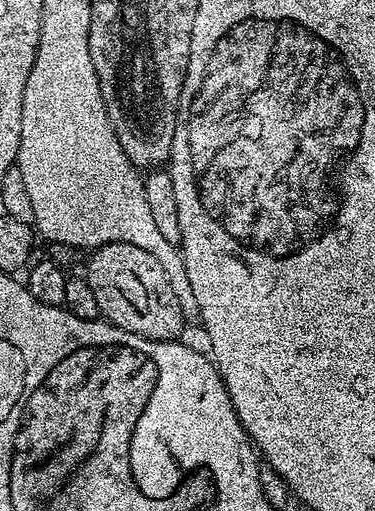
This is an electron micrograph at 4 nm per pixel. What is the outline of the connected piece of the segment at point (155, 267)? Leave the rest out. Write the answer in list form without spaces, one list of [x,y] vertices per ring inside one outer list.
[[[113,242],[103,244],[94,249],[87,260],[87,273],[85,279],[89,290],[97,297],[97,306],[102,319],[109,324],[116,324],[121,330],[129,330],[133,334],[141,334],[150,340],[174,340],[182,337],[185,321],[181,312],[181,302],[173,286],[169,282],[169,274],[161,270],[161,262],[153,258],[153,254],[141,250],[141,246]]]

